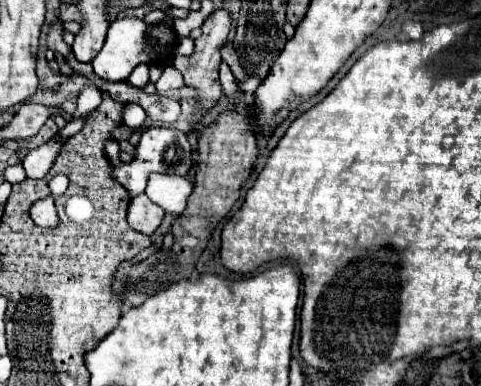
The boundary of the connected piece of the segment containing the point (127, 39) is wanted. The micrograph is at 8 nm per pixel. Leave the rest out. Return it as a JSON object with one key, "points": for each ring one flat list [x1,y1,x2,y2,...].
{"points":[[120,17,110,25,106,43,92,65,102,79,118,81,118,77,128,77,137,65,157,58,158,51,146,39,146,23]]}

